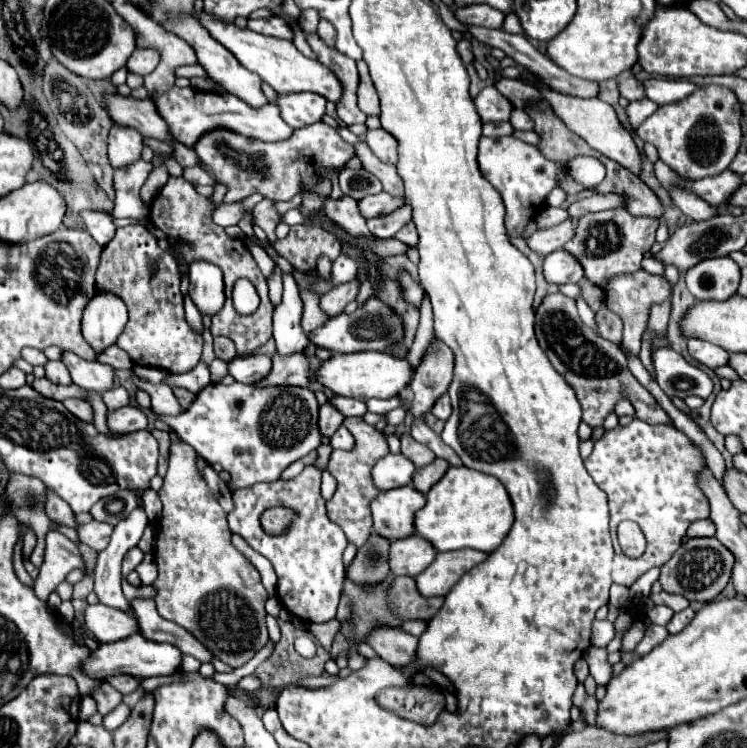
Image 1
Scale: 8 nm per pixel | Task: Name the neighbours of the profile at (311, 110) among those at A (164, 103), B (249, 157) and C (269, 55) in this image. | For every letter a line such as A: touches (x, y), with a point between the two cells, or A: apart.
A: touches (281, 117)
B: touches (308, 125)
C: touches (306, 91)

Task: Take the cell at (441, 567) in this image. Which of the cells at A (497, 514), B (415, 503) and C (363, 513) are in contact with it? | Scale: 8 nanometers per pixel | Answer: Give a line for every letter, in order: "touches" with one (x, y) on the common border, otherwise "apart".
A: touches (464, 548)
B: apart
C: apart

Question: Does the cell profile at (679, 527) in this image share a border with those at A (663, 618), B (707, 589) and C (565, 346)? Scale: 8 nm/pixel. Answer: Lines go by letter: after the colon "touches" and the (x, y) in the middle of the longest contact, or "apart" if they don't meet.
A: apart
B: touches (672, 555)
C: touches (652, 424)

